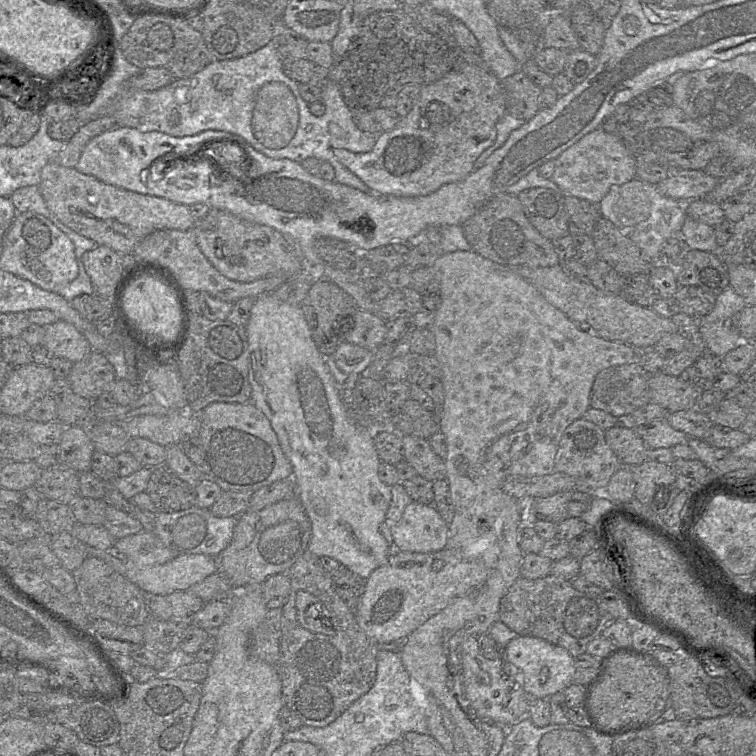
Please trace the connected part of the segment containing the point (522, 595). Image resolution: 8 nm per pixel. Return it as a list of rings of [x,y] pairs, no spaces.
[[[553,574],[535,580],[519,577],[500,601],[499,620],[517,635],[541,638],[563,647],[573,657],[586,653],[588,644],[600,637],[606,626],[613,621],[598,596],[588,596],[576,590],[571,581]]]

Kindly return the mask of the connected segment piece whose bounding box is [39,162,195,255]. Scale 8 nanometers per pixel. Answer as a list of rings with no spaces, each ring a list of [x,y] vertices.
[[[49,162],[43,167],[39,189],[48,209],[62,224],[97,245],[107,246],[121,255],[132,253],[140,241],[156,230],[184,231],[193,228],[195,224],[187,205],[117,188],[55,162]]]

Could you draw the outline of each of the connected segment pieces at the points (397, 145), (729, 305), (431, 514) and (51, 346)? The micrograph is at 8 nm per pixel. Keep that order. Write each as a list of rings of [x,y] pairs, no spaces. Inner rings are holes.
[[[457,63],[441,79],[423,85],[410,112],[396,127],[381,131],[369,152],[334,148],[334,156],[360,178],[372,192],[401,197],[425,196],[441,186],[464,179],[475,170],[474,163],[496,140],[496,124],[506,114],[502,82],[485,65]]]
[[[728,286],[716,299],[714,309],[699,319],[705,351],[723,357],[745,340],[734,327],[734,317],[746,306],[743,298]]]
[[[411,501],[405,508],[400,521],[391,528],[392,544],[390,553],[394,551],[433,553],[443,550],[448,545],[448,524],[443,520],[435,506]]]
[[[58,319],[44,326],[42,341],[51,357],[60,357],[74,363],[90,353],[90,345],[85,336],[71,323]]]

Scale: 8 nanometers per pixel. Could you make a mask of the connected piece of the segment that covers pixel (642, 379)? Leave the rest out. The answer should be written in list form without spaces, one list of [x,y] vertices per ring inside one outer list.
[[[639,361],[603,369],[594,380],[590,407],[615,417],[632,414],[650,402],[649,377]]]

